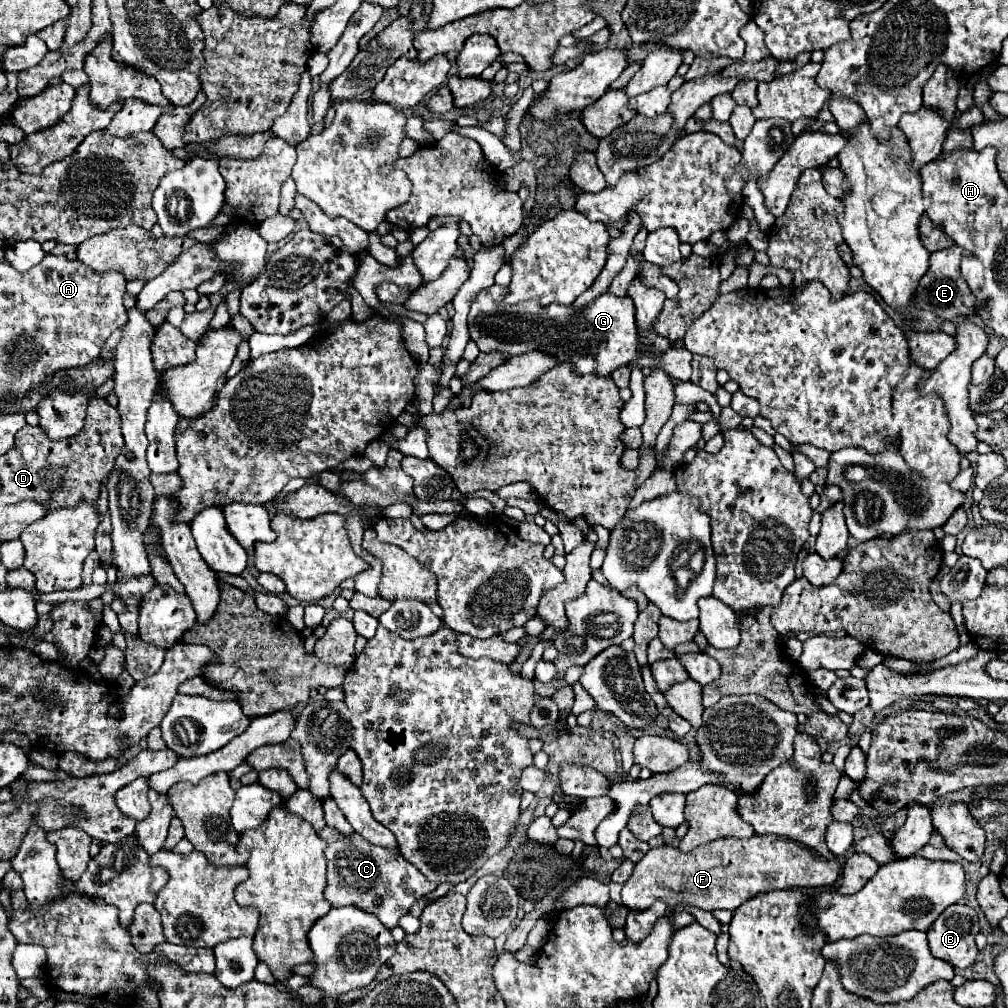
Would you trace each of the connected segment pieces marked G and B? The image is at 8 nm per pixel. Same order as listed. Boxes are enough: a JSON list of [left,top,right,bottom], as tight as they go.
[[469,284,637,376],[927,904,979,968]]

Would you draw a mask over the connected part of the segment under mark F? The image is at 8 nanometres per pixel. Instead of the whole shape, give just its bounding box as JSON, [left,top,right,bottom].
[621,836,841,910]

